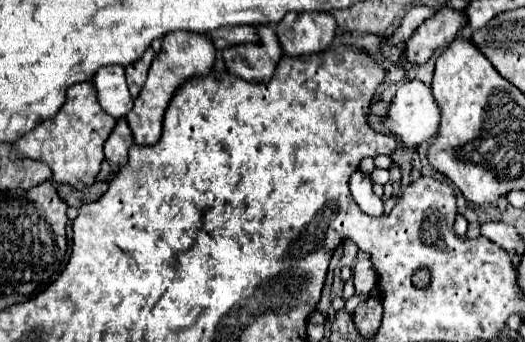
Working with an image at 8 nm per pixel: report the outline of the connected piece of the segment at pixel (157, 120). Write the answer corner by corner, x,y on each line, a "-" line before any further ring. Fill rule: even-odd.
175,31
175,33
167,33
167,37
163,37
163,47
151,63
149,77
147,77
139,97
135,99
131,113
127,113
127,117
125,117
137,145
153,145
159,141
163,113
165,113
175,89
183,81
187,81
195,75
207,75
213,67
213,61
215,61
215,47
207,37
203,37
199,33

